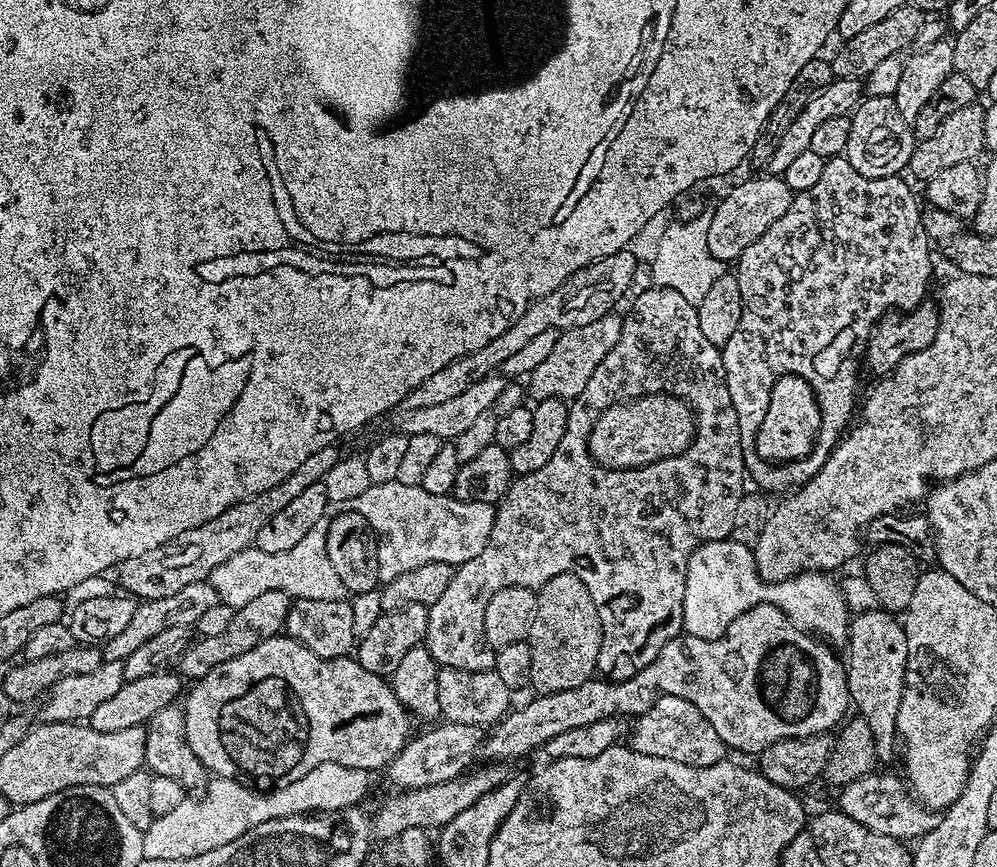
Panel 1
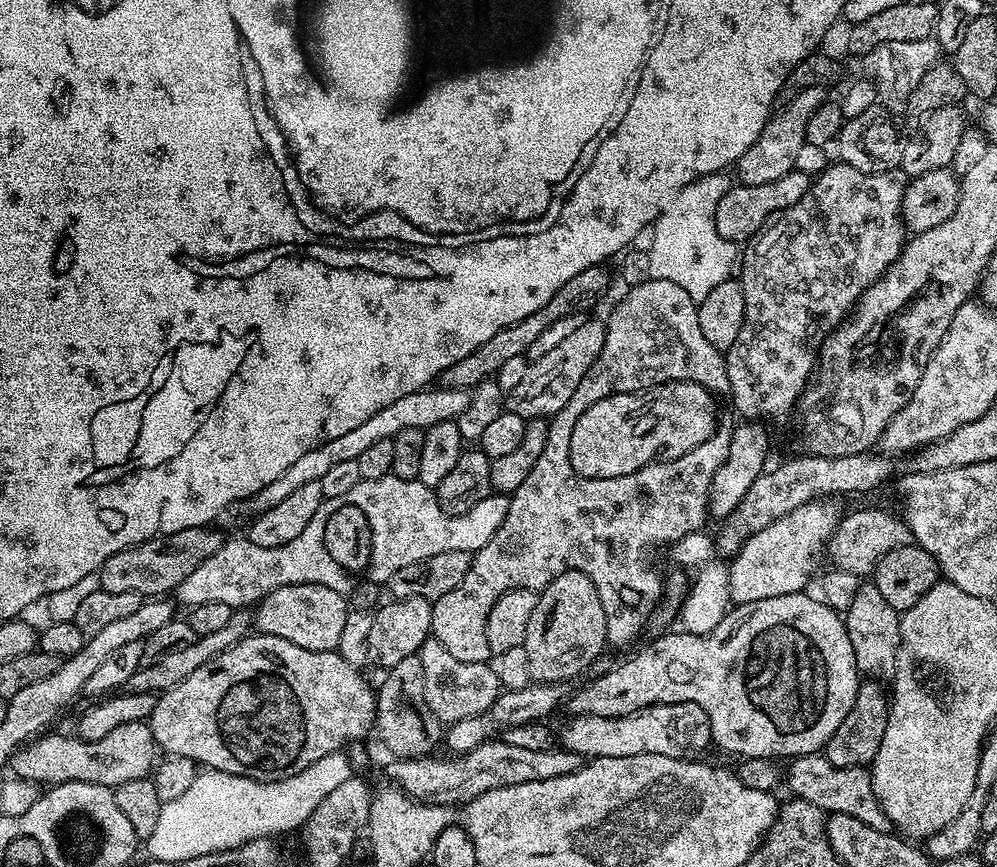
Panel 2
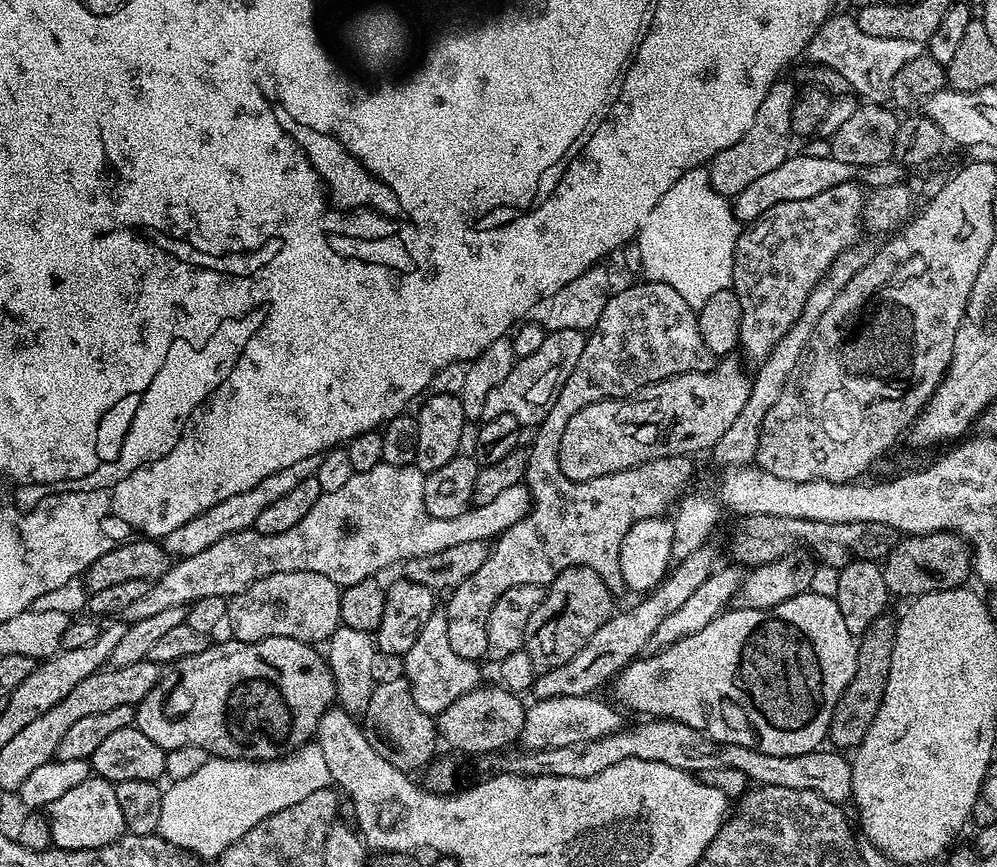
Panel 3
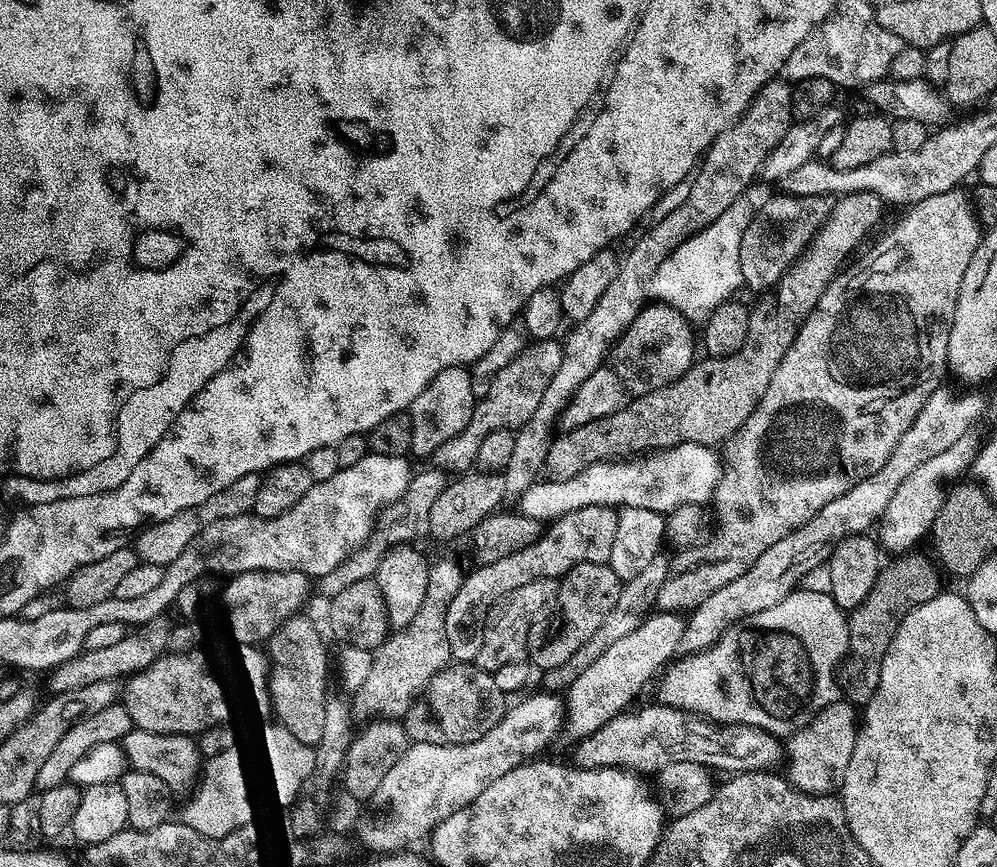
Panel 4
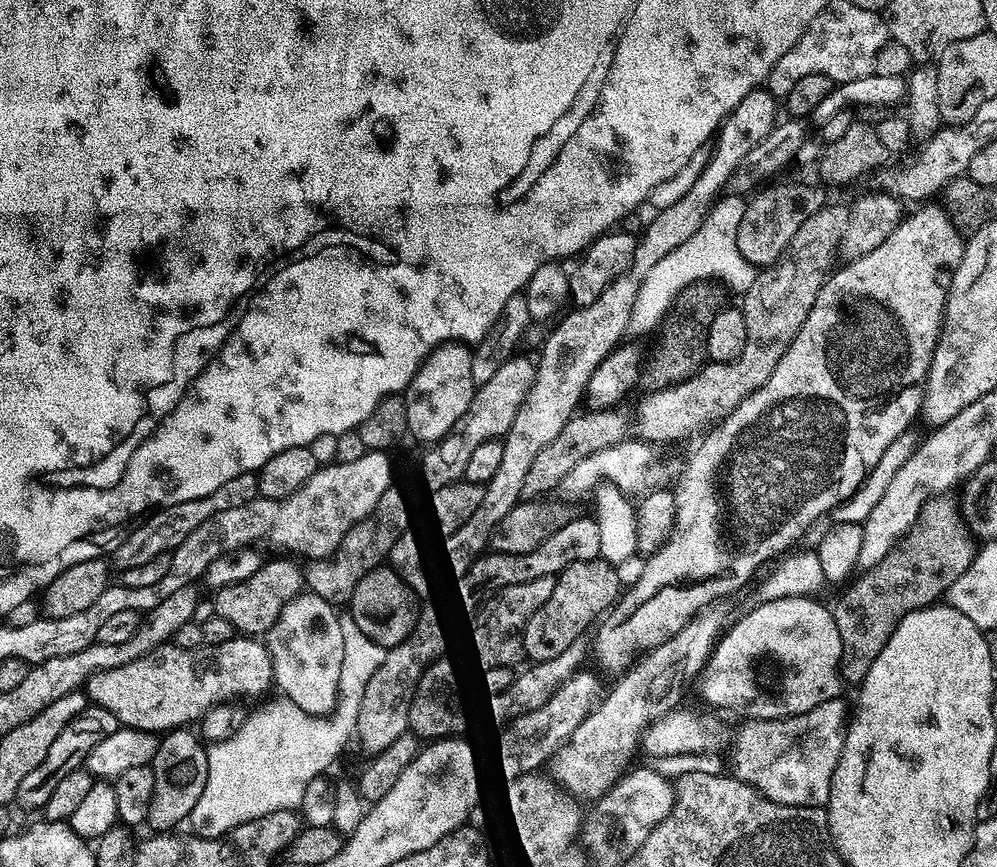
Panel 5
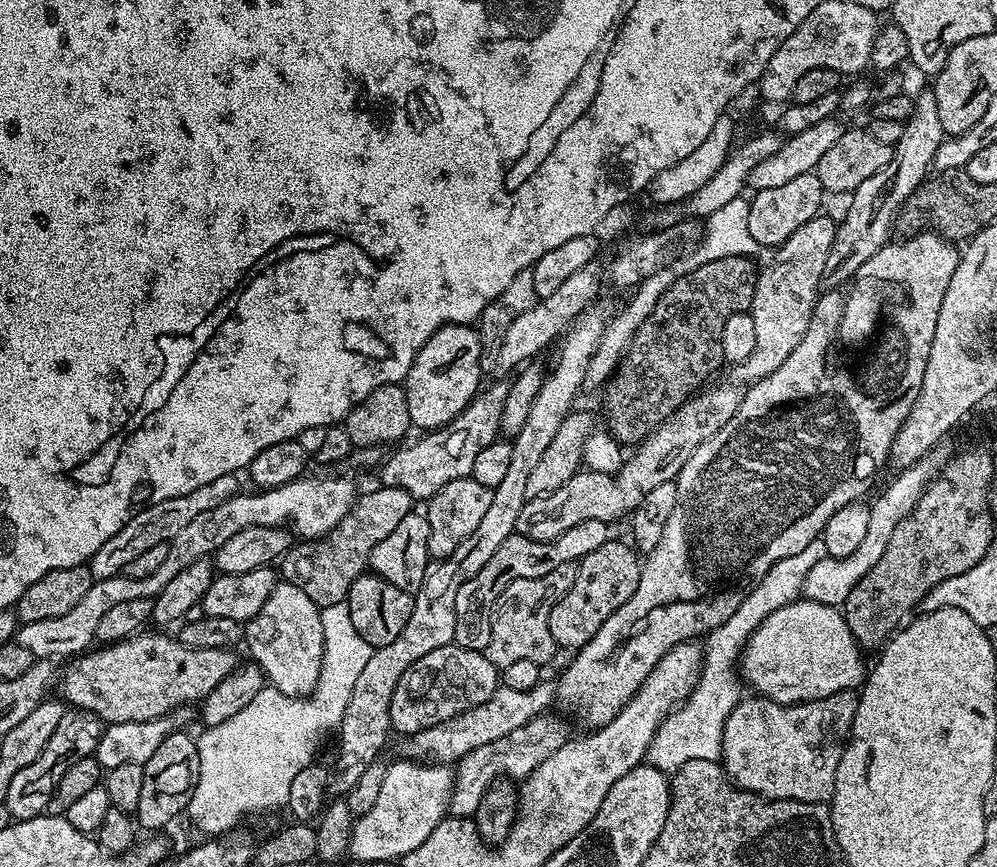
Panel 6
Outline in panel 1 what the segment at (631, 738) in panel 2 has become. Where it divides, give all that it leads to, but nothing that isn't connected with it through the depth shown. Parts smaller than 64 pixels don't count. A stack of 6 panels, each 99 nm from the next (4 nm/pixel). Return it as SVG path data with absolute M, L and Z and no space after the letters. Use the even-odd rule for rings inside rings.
M657 695L650 707L645 708L641 716L635 717L633 724L636 725L633 728L631 725L630 728L630 736L632 732L630 747L638 754L650 754L650 758L670 758L674 762L682 762L686 766L714 766L718 762L722 762L730 752L722 742L722 738L718 738L714 726L710 726L710 722L706 722L702 710L698 710L698 706L694 706L694 702L686 702L686 698Z

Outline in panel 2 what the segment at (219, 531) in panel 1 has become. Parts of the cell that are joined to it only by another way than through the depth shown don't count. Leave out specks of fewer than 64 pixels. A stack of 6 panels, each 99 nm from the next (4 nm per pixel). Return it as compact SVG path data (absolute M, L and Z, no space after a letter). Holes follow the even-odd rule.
M205 526L202 528L187 528L181 532L175 532L169 536L159 534L151 540L136 544L126 550L118 550L118 554L110 554L106 562L100 567L100 587L110 594L126 594L133 592L142 598L164 598L175 593L177 586L210 554L214 554L224 545L225 533L215 532L215 527Z

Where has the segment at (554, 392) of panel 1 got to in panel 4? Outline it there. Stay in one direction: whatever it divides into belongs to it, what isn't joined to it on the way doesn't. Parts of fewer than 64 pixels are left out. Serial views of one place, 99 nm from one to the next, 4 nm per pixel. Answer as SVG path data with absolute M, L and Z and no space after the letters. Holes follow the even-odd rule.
M559 339L538 340L529 343L520 351L518 358L510 362L510 366L498 370L498 374L489 382L488 391L477 399L476 408L470 414L470 422L466 422L466 430L462 430L450 442L442 442L430 460L435 467L450 474L463 474L473 471L478 454L478 446L482 446L482 438L490 434L490 430L499 428L520 429L534 414L542 400L546 386L554 378L558 366L562 363L564 349Z

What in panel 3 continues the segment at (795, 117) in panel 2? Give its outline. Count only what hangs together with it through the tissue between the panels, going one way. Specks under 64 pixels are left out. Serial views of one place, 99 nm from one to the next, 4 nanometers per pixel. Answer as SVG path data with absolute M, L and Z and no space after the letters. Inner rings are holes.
M781 78L774 86L770 86L766 98L762 98L762 106L758 106L758 118L754 118L754 126L750 126L750 130L746 130L746 134L742 134L742 138L738 138L734 146L722 150L707 165L708 184L718 194L734 198L739 192L746 190L750 182L762 178L762 174L777 169L782 166L782 162L788 160L794 143L790 112L794 110L798 88L786 81L787 79Z

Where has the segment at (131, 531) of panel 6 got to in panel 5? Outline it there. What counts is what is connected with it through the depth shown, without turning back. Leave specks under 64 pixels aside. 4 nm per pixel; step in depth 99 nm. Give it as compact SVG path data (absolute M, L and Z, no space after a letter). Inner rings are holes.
M247 472L238 474L238 478L230 478L230 482L218 486L218 490L214 490L214 494L206 494L206 498L194 498L190 502L178 502L169 508L153 511L135 525L137 528L125 540L123 537L117 543L114 555L120 563L119 567L125 569L130 566L142 566L142 562L150 562L150 558L158 554L172 553L178 545L186 542L186 538L190 538L190 534L194 534L194 530L198 530L198 526L202 526L202 522L214 518L214 514L222 514L222 510L234 510L234 506L246 506L246 502L257 499L257 496L256 473Z

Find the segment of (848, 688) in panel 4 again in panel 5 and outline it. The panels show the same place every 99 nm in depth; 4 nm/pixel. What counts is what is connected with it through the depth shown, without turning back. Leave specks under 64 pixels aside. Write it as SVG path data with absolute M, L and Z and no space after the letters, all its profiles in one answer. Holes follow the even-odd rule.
M934 498L925 504L920 519L904 539L897 542L890 550L890 554L882 558L882 562L861 571L855 577L856 585L853 588L845 587L840 605L835 605L834 615L844 650L844 655L840 658L841 677L847 683L849 680L853 686L863 684L870 666L874 666L874 658L882 654L882 646L890 642L890 634L894 634L898 622L902 622L902 618L906 618L906 614L914 610L937 603L947 593L948 588L954 586L954 582L958 582L962 574L966 574L966 570L974 562L977 551L977 543L967 534L960 519L959 509L953 501L951 504L948 498Z

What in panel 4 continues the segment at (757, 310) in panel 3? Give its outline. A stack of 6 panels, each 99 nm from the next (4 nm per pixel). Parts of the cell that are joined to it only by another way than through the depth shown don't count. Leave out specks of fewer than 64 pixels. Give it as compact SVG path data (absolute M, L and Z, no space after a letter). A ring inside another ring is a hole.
M775 194L764 205L757 207L752 214L750 226L746 226L746 234L742 234L740 247L740 278L745 289L753 288L756 294L764 294L775 289L776 283L788 273L789 268L808 251L812 240L819 234L820 228L832 214L834 205L831 196L790 196Z

